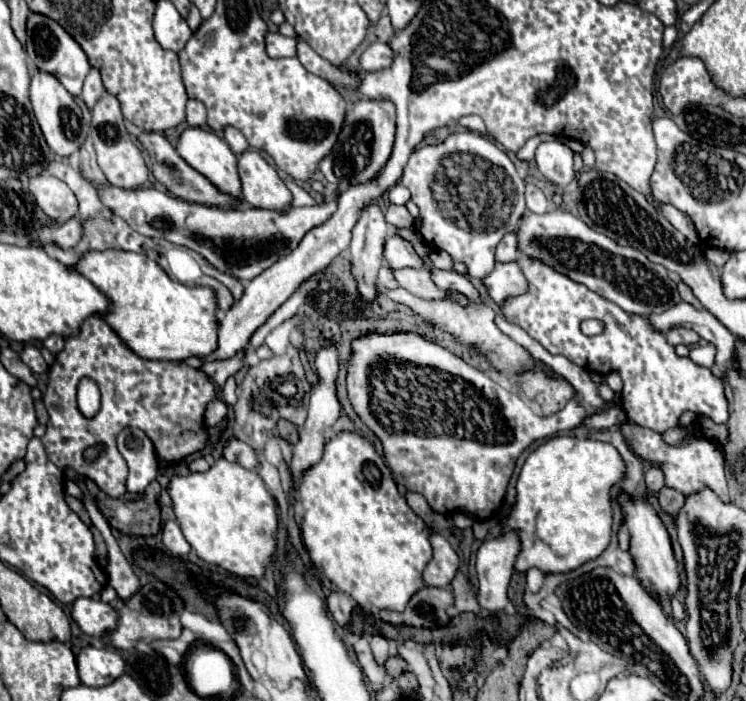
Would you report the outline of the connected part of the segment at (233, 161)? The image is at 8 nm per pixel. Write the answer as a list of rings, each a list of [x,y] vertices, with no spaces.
[[[189,128],[181,134],[179,144],[177,144],[177,152],[191,168],[195,168],[199,174],[203,174],[219,192],[229,194],[239,200],[243,198],[241,180],[239,180],[239,172],[237,172],[237,156],[231,152],[231,148],[227,146],[227,142],[223,138],[219,138],[211,130]]]

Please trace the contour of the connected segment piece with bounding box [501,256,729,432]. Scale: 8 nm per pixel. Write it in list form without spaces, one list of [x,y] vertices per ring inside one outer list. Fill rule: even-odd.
[[[523,256],[519,258],[519,266],[527,276],[529,292],[511,298],[501,306],[505,320],[521,326],[549,354],[561,354],[591,372],[619,372],[625,384],[623,408],[631,422],[665,432],[677,426],[677,420],[685,410],[707,416],[717,424],[729,420],[729,402],[721,380],[715,378],[711,370],[693,364],[689,358],[679,358],[665,336],[653,332],[643,316],[623,312],[617,304],[583,288],[583,284],[575,284],[571,278],[547,268],[539,260],[527,260]],[[585,318],[603,320],[605,332],[599,336],[581,334],[579,324]]]

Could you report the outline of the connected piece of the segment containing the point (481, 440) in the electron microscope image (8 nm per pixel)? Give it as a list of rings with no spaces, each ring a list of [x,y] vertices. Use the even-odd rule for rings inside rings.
[[[413,332],[397,334],[369,334],[353,342],[353,356],[347,374],[349,400],[361,420],[377,434],[383,444],[387,466],[391,468],[397,484],[403,484],[411,492],[419,492],[427,498],[431,508],[439,514],[465,512],[475,520],[487,520],[501,506],[507,484],[511,480],[515,460],[533,442],[551,438],[557,432],[577,428],[589,410],[581,408],[577,400],[571,400],[561,412],[553,416],[531,414],[529,406],[511,390],[501,388],[481,370],[465,364],[449,350],[435,342],[423,340]],[[421,408],[421,412],[405,412]]]

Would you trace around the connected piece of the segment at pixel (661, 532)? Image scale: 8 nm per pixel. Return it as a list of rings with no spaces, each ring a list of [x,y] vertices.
[[[621,494],[619,502],[625,512],[625,526],[631,532],[631,554],[633,554],[641,584],[647,590],[655,592],[659,598],[671,598],[679,588],[679,576],[677,576],[677,562],[673,556],[671,540],[669,540],[669,534],[667,534],[663,522],[659,520],[659,516],[651,508],[651,504],[643,498],[629,500],[627,494]]]

